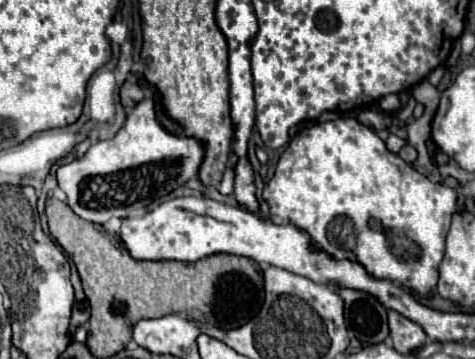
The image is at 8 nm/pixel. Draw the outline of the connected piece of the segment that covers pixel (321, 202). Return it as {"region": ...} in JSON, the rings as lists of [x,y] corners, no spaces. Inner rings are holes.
{"region":[[[336,118],[334,122],[314,124],[291,139],[278,160],[272,180],[264,186],[262,198],[270,206],[270,220],[274,224],[292,222],[312,236],[314,246],[322,248],[334,258],[348,258],[360,262],[374,278],[390,278],[404,288],[428,296],[428,292],[436,286],[438,280],[438,266],[444,258],[444,240],[450,228],[450,218],[456,212],[458,194],[450,186],[432,184],[428,178],[422,178],[422,174],[418,174],[412,164],[390,152],[384,140],[372,128],[360,124],[356,118]],[[342,216],[348,218],[348,222],[340,226],[340,234],[328,234],[330,224]],[[370,218],[380,218],[384,228],[402,232],[408,240],[414,242],[416,248],[408,242],[388,242],[380,232],[368,230]],[[352,232],[356,244],[348,246]]]}

